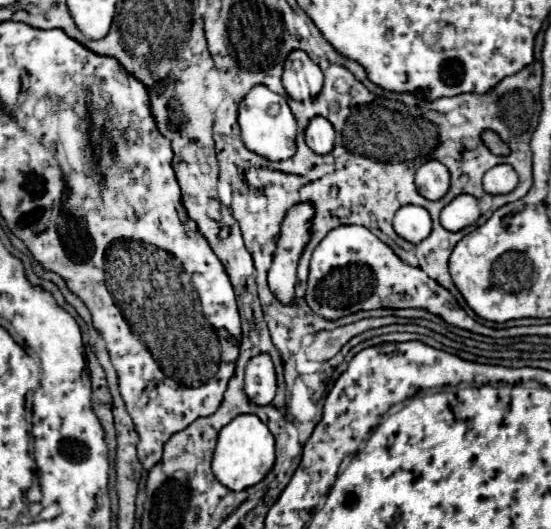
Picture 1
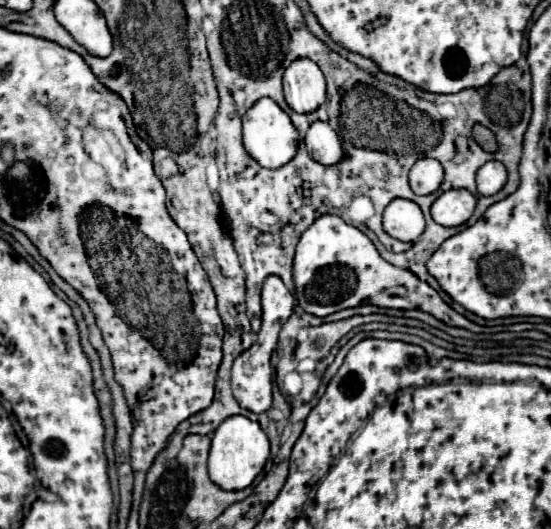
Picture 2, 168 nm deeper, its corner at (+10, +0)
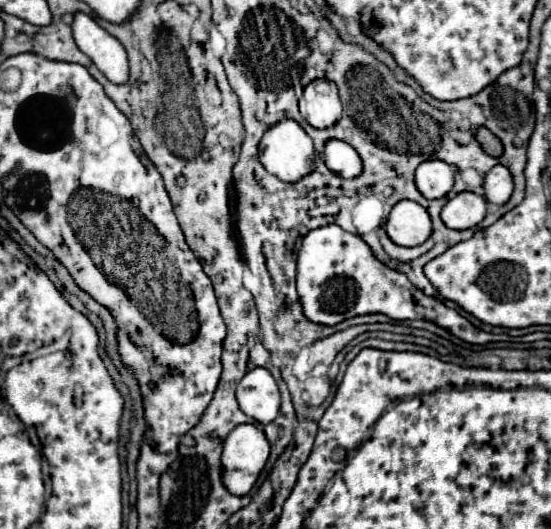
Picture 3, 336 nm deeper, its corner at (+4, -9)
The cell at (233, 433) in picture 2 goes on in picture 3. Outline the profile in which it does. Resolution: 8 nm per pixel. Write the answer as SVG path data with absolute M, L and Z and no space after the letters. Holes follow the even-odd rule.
M238 425L224 441L222 481L232 495L246 495L266 465L270 445L256 425Z

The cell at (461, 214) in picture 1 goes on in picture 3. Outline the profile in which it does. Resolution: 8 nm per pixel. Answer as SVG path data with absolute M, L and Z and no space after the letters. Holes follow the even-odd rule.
M458 193L442 207L442 221L450 229L470 229L486 217L486 197L476 193Z

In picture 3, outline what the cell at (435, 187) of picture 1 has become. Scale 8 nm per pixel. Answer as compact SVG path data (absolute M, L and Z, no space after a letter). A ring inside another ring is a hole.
M434 159L424 161L416 169L416 187L426 199L440 199L444 197L454 185L454 167Z

